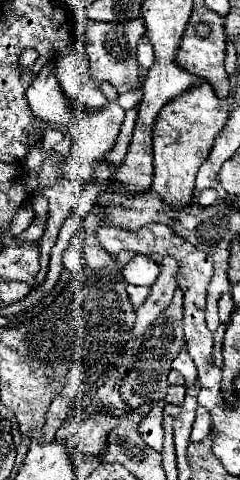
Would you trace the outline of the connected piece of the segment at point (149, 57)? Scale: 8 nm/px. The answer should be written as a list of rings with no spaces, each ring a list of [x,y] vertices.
[[[147,35],[138,44],[138,62],[142,70],[150,70],[150,66],[154,66],[154,50]]]

